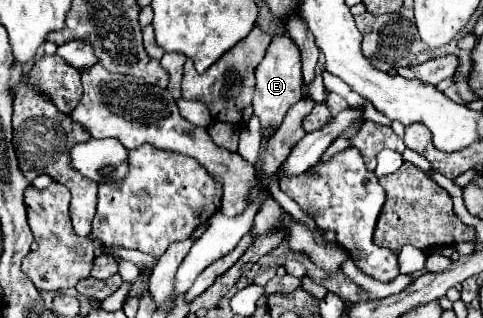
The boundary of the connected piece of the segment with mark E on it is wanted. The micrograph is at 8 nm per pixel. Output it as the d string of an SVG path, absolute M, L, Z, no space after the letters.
M274 35L262 63L256 67L256 91L254 91L254 115L260 119L262 129L272 125L278 127L286 111L302 99L302 59L296 41L290 35Z

